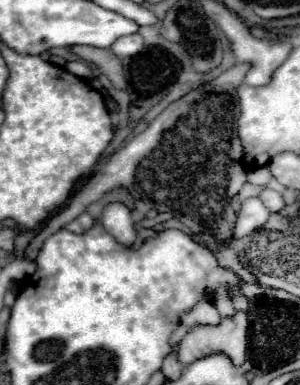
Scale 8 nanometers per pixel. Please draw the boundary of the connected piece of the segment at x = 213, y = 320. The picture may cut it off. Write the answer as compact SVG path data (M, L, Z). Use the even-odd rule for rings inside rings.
M198 301L190 311L182 313L180 323L186 327L194 327L194 325L218 325L220 323L220 315L216 311L216 307L212 305L212 301Z

